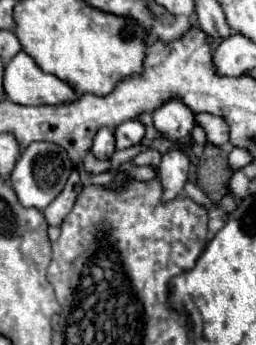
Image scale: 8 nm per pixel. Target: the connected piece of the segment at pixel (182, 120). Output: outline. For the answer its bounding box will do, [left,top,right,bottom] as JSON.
[154,99,194,147]

